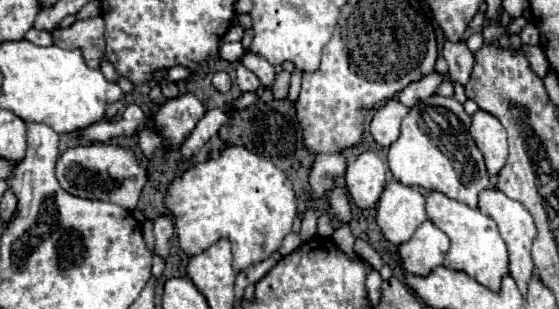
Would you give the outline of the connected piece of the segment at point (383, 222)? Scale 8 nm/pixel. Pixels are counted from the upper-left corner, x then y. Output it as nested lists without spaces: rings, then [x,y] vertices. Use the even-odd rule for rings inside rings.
[[[390,182],[378,202],[376,220],[382,234],[396,246],[410,240],[414,230],[428,218],[424,204],[426,198],[420,190],[400,182]]]

